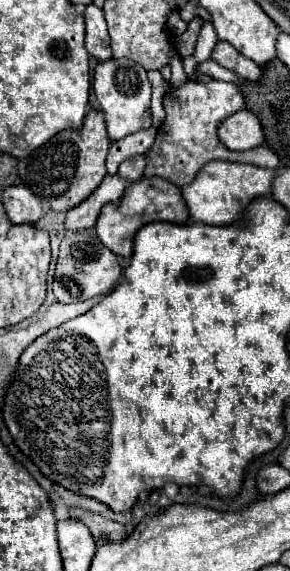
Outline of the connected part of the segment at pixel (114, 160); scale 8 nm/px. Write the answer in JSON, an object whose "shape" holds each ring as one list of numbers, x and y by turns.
{"shape":[[155,128,139,130,135,134,129,134,117,142,113,142,109,148,109,156,107,156,107,172,115,174,123,160,137,156,137,154,143,154,143,150,147,150,153,144,155,132,157,132]]}

